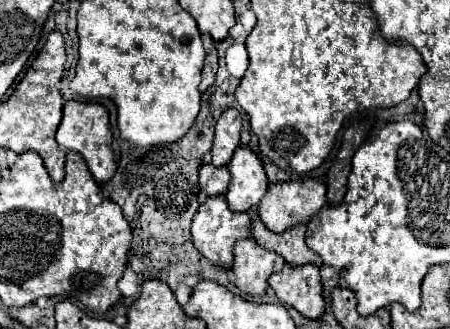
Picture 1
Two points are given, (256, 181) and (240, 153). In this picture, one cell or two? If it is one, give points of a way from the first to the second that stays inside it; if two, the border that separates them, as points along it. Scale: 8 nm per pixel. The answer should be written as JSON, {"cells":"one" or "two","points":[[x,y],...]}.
{"cells":"one","points":[[250,178],[250,161]]}

